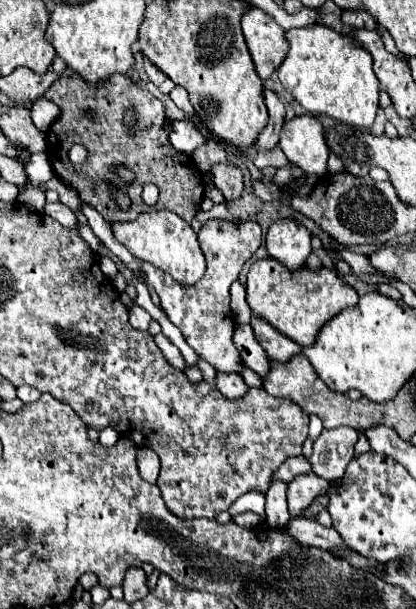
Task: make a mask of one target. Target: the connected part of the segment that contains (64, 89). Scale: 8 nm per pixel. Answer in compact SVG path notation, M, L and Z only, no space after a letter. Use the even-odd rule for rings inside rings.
M72 75L56 79L44 97L60 107L60 117L46 131L46 155L52 163L56 177L72 189L76 189L80 199L86 205L94 207L108 223L126 223L130 219L136 219L142 211L148 211L148 207L140 203L144 183L156 183L160 189L160 199L152 209L174 211L186 223L192 223L196 219L196 213L202 211L204 199L202 175L188 155L178 153L174 151L174 147L170 147L170 123L174 121L166 115L164 105L150 91L136 87L136 83L126 75L114 75L98 87L90 87L78 75ZM88 109L96 113L94 119L88 119L84 115ZM126 109L134 109L138 113L138 131L134 137L130 137L122 125ZM74 143L80 143L88 149L88 161L82 165L74 165L68 159L68 151ZM120 167L130 169L136 175L136 179L132 183L122 181L122 177L116 173ZM106 179L126 189L126 193L132 199L130 211L122 213L114 205L104 185Z

